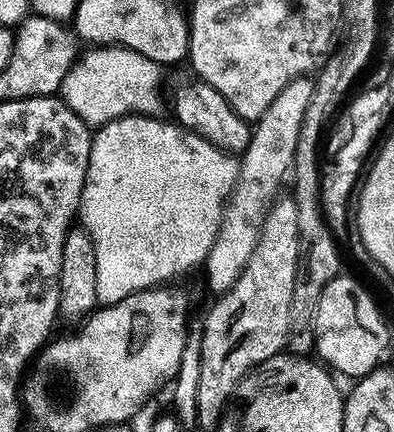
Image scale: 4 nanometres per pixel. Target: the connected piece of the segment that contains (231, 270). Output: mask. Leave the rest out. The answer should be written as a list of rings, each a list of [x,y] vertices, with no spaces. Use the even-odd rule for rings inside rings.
[[[310,78],[294,80],[254,126],[250,145],[240,160],[238,183],[225,209],[214,247],[203,267],[203,271],[207,273],[207,283],[216,296],[229,293],[231,287],[242,277],[251,255],[257,250],[262,227],[276,200],[274,197],[285,177],[288,178],[294,168],[299,137],[314,87]]]

